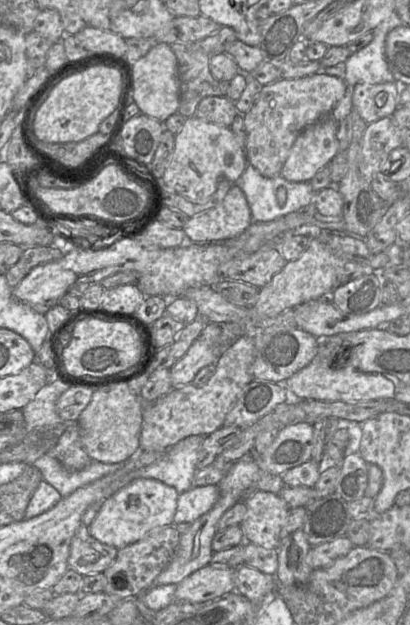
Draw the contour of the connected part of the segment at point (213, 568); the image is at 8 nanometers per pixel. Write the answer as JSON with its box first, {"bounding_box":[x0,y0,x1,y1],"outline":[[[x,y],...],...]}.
{"bounding_box":[175,564,236,603],"outline":[[[209,564],[176,585],[175,600],[205,603],[235,591],[236,568]]]}

